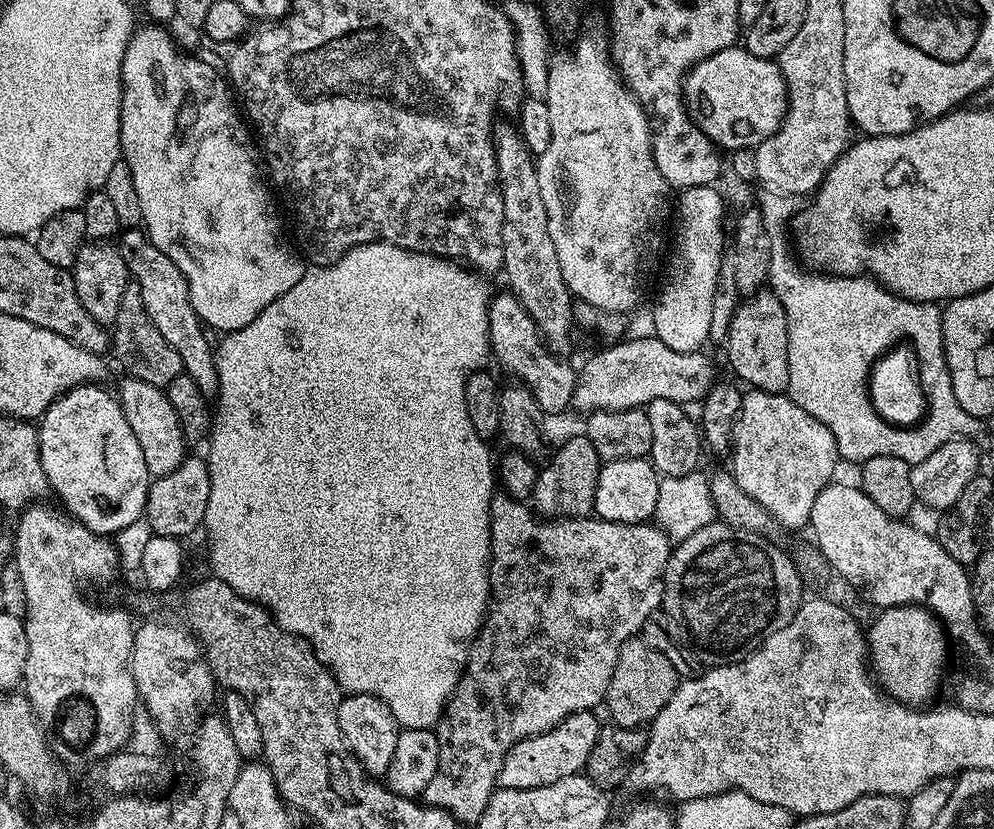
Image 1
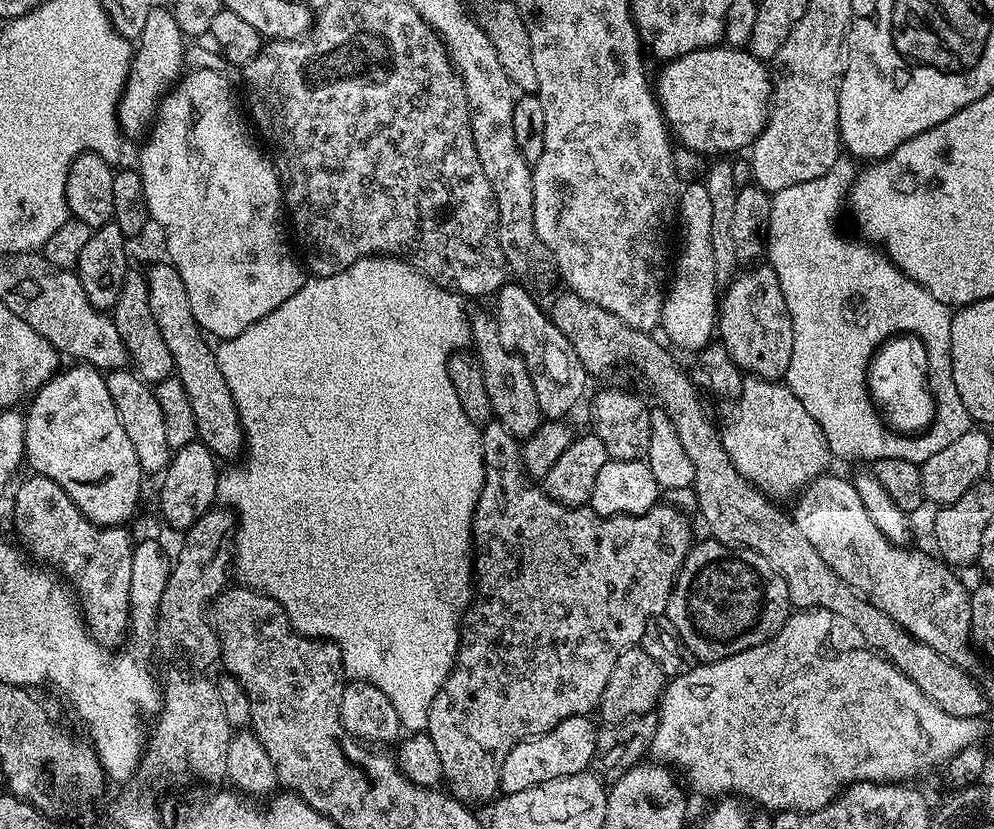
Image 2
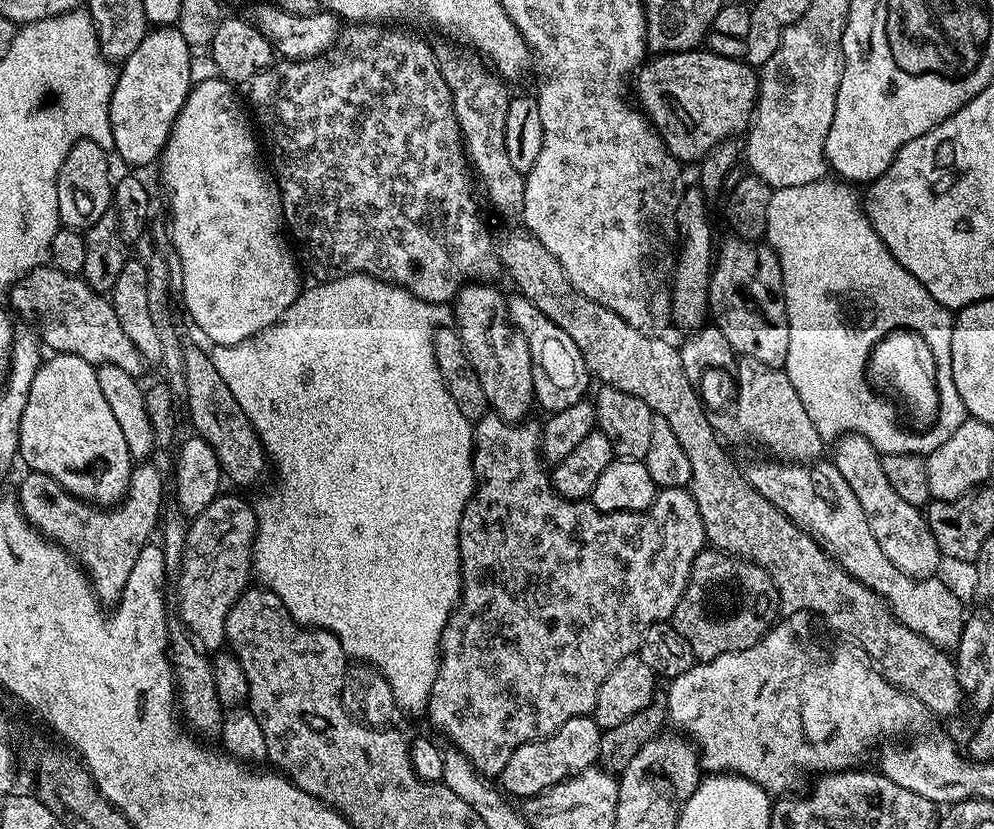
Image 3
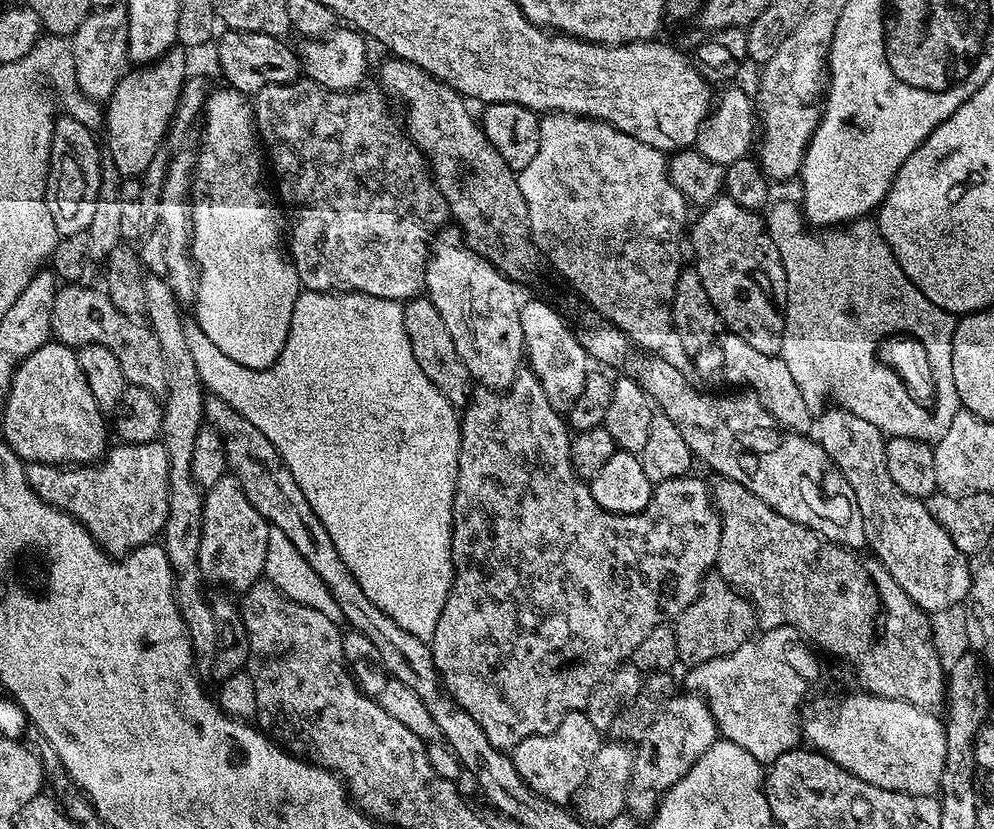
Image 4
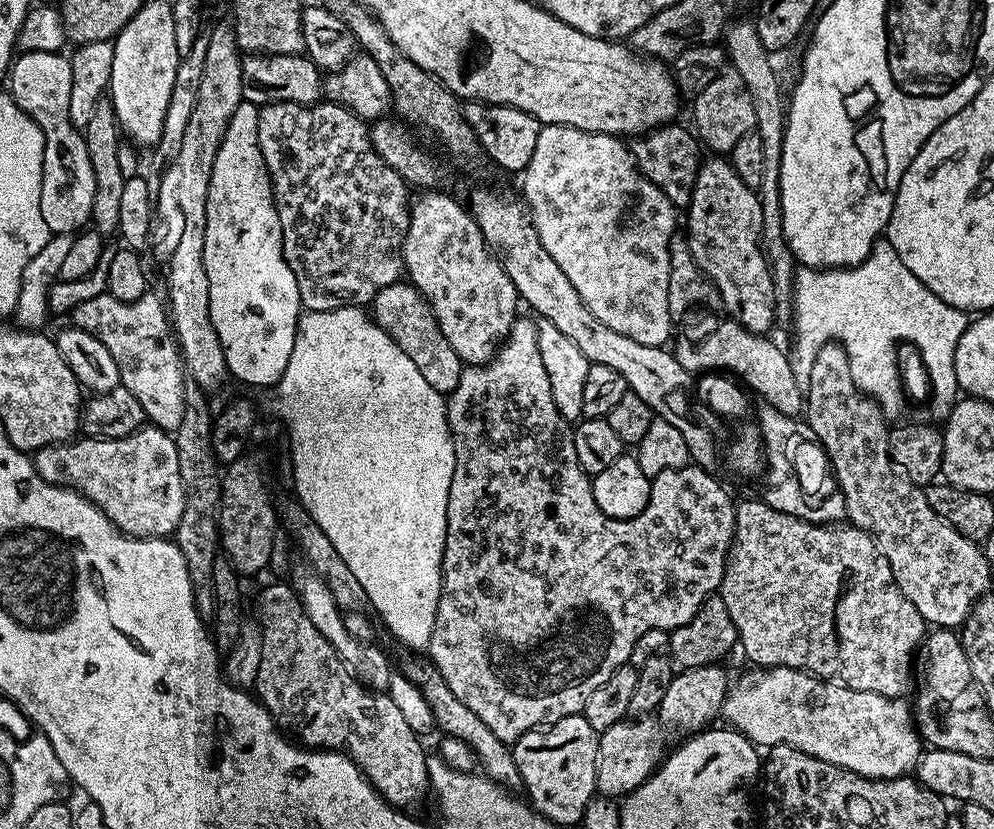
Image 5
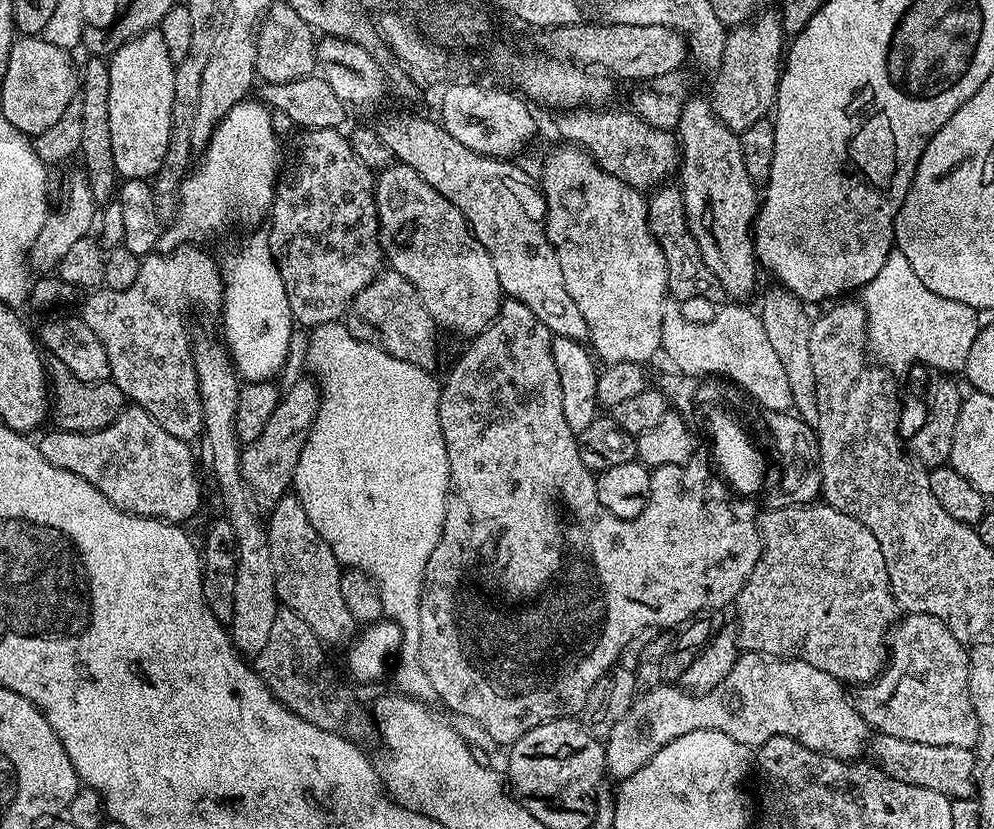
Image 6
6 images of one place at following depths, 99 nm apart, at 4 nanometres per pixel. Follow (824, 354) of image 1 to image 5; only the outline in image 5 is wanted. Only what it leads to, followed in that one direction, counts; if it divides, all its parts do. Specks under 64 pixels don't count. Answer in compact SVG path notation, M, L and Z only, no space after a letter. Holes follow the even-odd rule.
M881 238L865 260L853 268L817 270L800 266L795 269L790 321L794 378L800 389L807 389L808 374L820 347L829 342L841 344L858 390L865 392L889 421L899 421L906 403L898 383L900 364L892 364L892 340L896 340L896 336L908 336L908 340L916 340L918 351L923 353L922 368L931 369L934 377L931 419L943 422L952 413L952 405L960 392L954 374L954 350L958 350L958 338L962 338L969 323L969 313L942 302L938 294L922 286L922 282L906 270L894 246L890 246L887 238Z

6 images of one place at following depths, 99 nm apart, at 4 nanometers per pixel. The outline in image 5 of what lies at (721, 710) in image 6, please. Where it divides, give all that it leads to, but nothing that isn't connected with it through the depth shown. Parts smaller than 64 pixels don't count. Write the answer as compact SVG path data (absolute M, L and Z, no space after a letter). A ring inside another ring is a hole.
M778 668L771 670L750 670L746 676L742 677L740 681L733 683L729 687L727 696L724 697L724 707L722 709L722 716L725 716L727 723L731 725L737 732L741 732L746 739L752 741L753 744L759 746L761 749L767 750L785 744L791 748L802 750L806 754L810 754L814 758L822 758L822 762L830 762L839 768L850 770L859 776L865 776L871 780L899 780L905 774L911 773L915 769L916 764L920 761L922 755L922 741L920 734L916 730L914 723L914 712L911 707L908 708L900 698L893 698L890 696L879 696L873 692L863 692L862 690L854 690L847 688L845 684L837 684L834 680L825 680L823 676L813 676L807 670L799 668ZM645 714L639 718L619 720L605 732L599 733L596 790L601 797L623 798L648 781L661 763L665 751L660 731L661 725L651 715Z

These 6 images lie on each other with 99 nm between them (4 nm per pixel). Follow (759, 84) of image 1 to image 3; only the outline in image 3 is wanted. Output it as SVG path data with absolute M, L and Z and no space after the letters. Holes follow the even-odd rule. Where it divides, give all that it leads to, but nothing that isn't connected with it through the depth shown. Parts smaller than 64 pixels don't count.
M707 50L666 52L651 59L635 73L636 96L674 159L699 162L715 144L739 137L749 127L758 91L753 65Z

